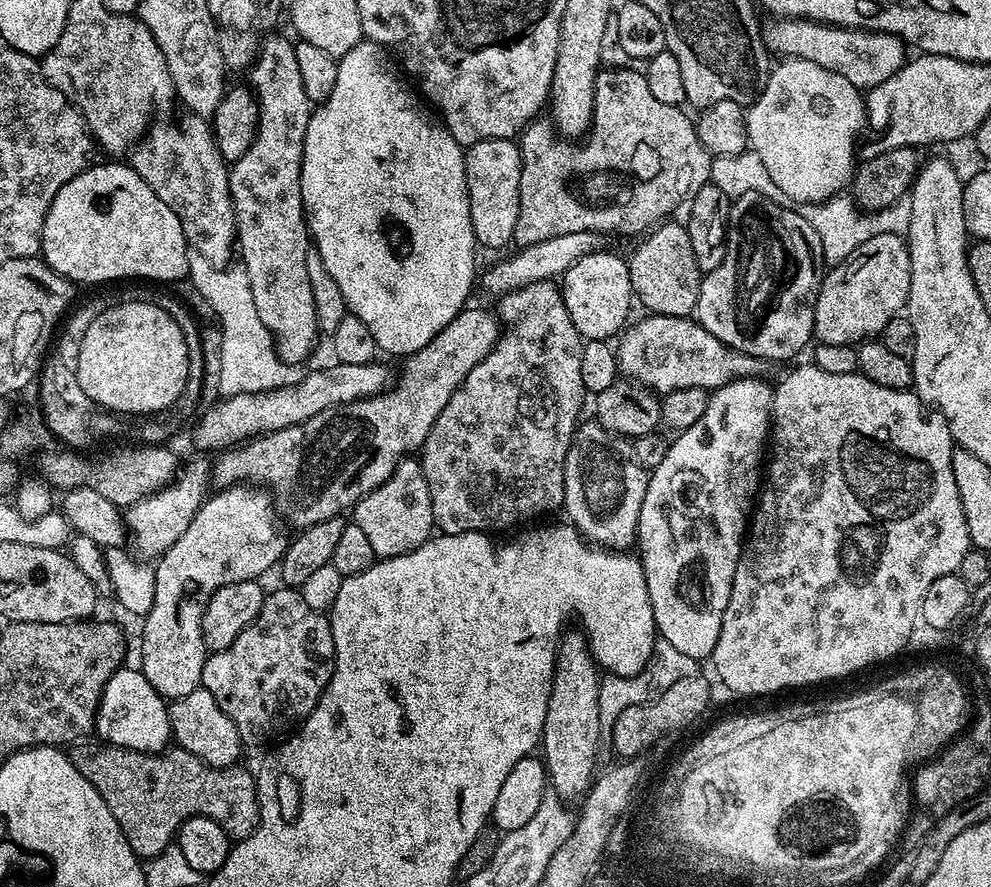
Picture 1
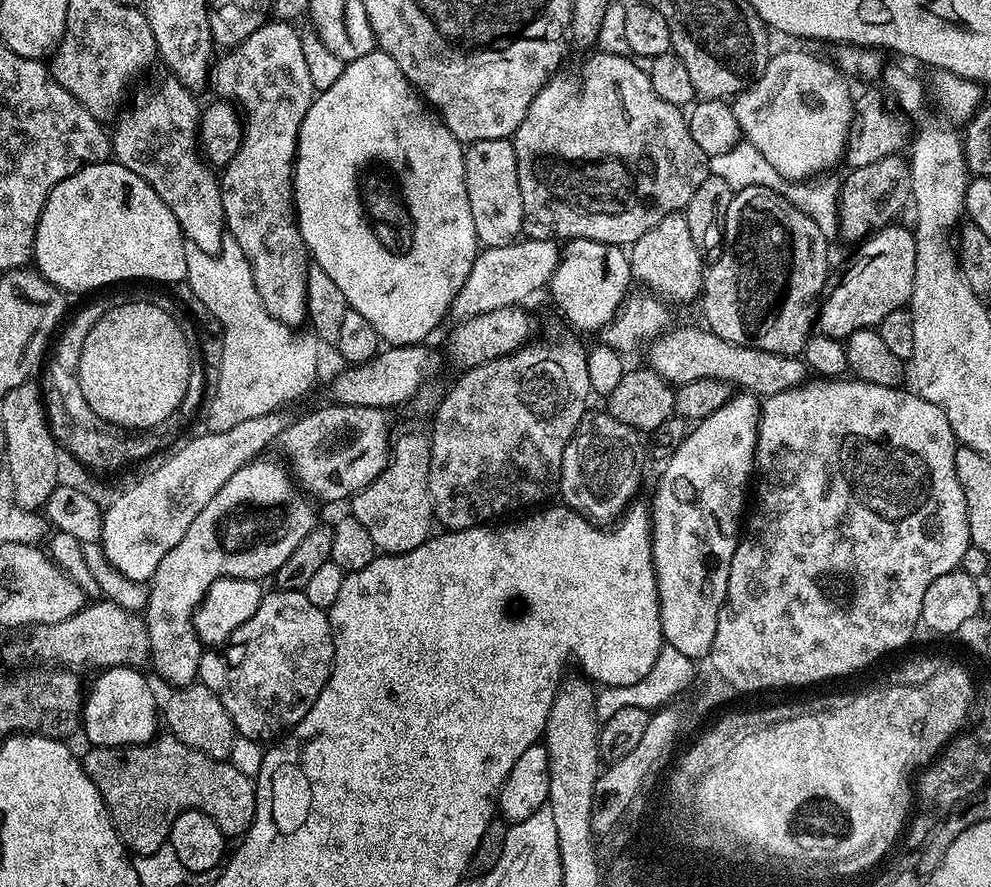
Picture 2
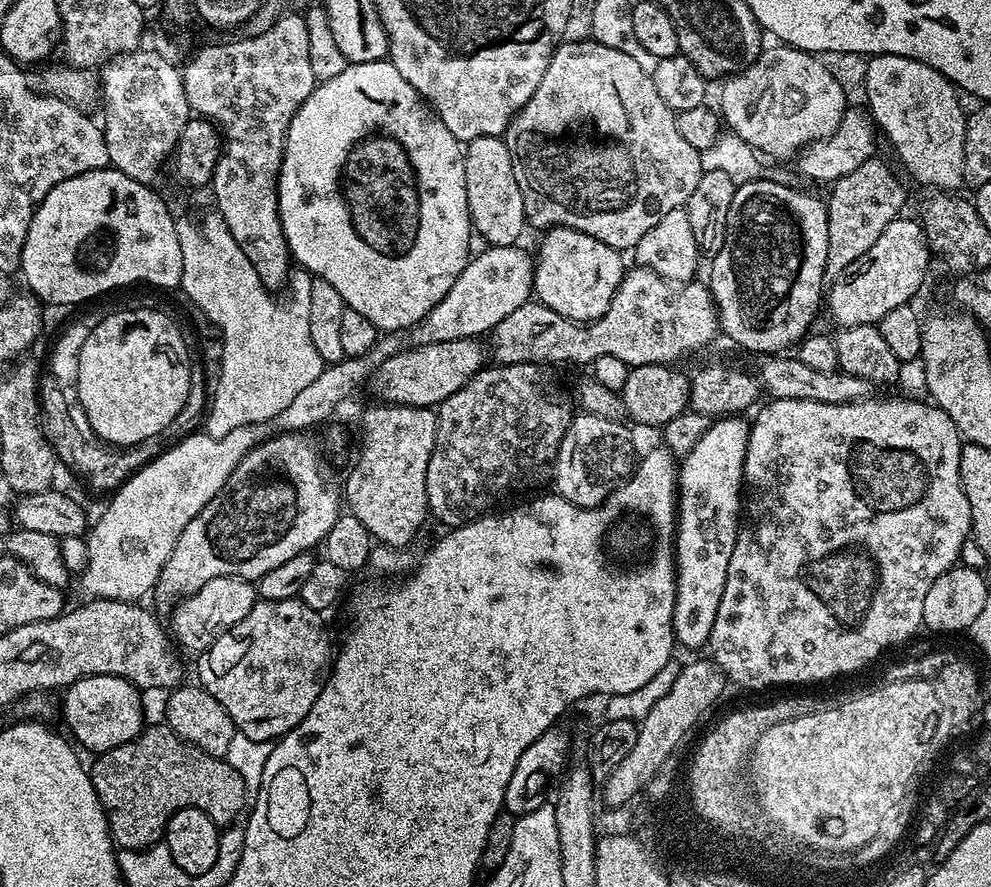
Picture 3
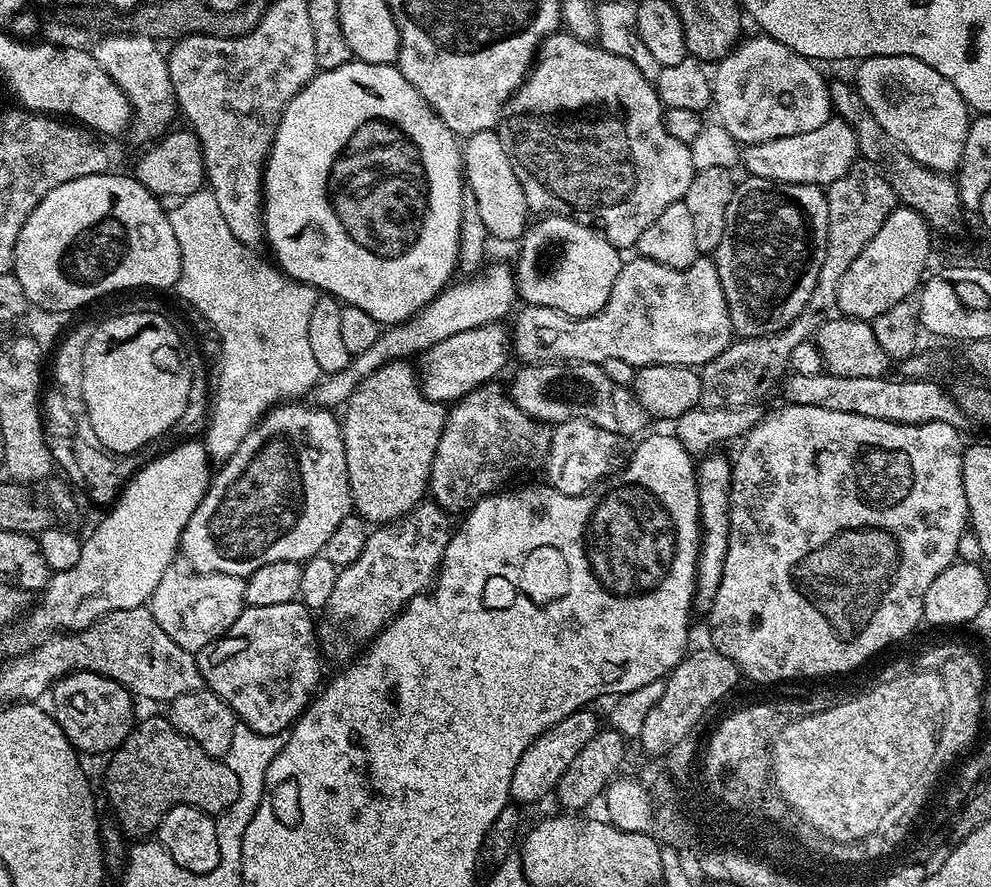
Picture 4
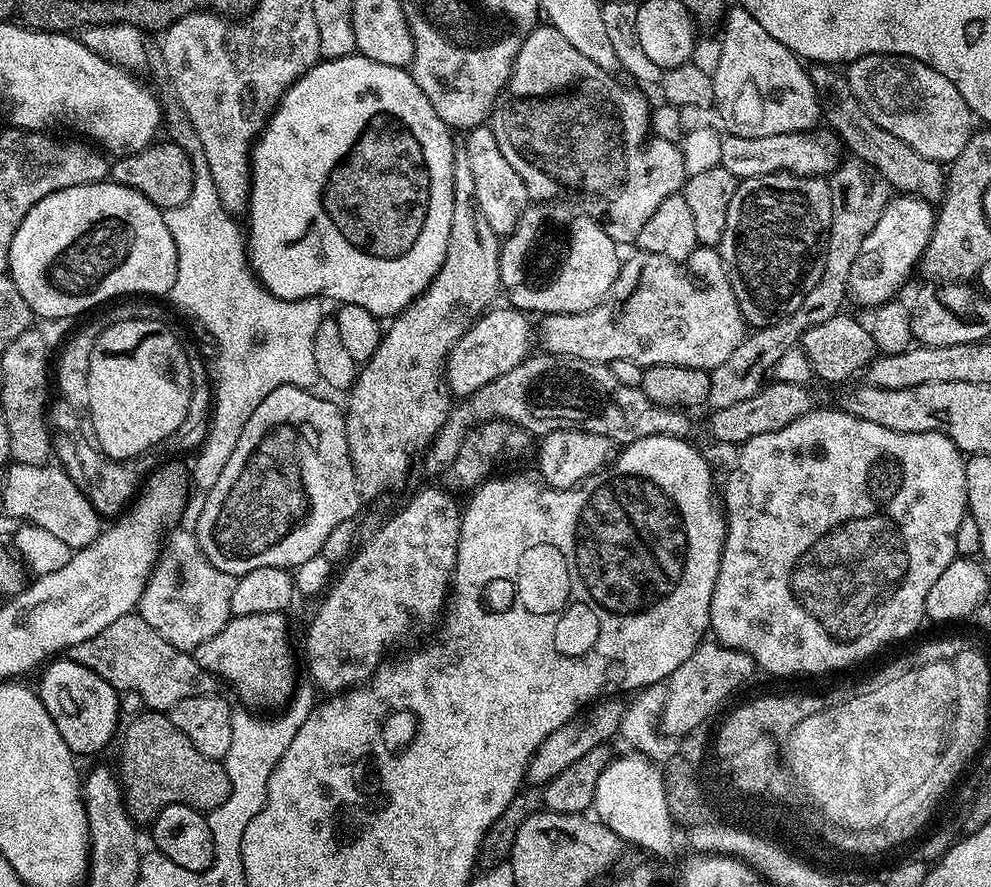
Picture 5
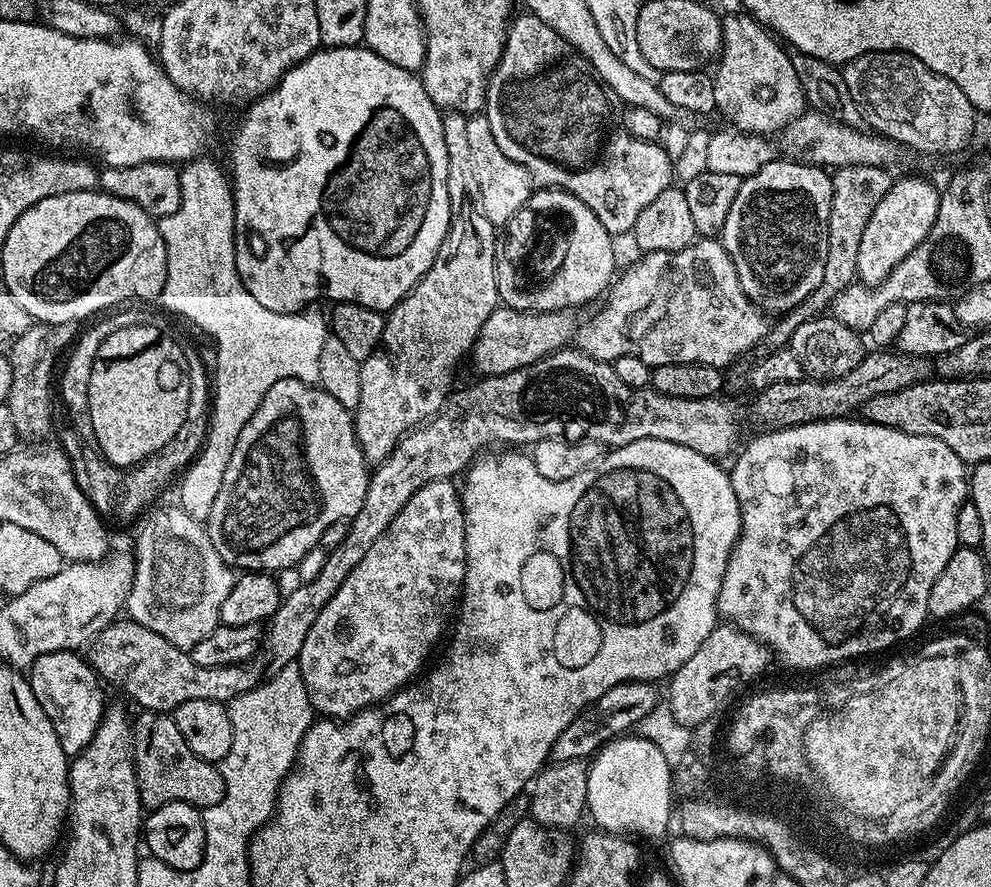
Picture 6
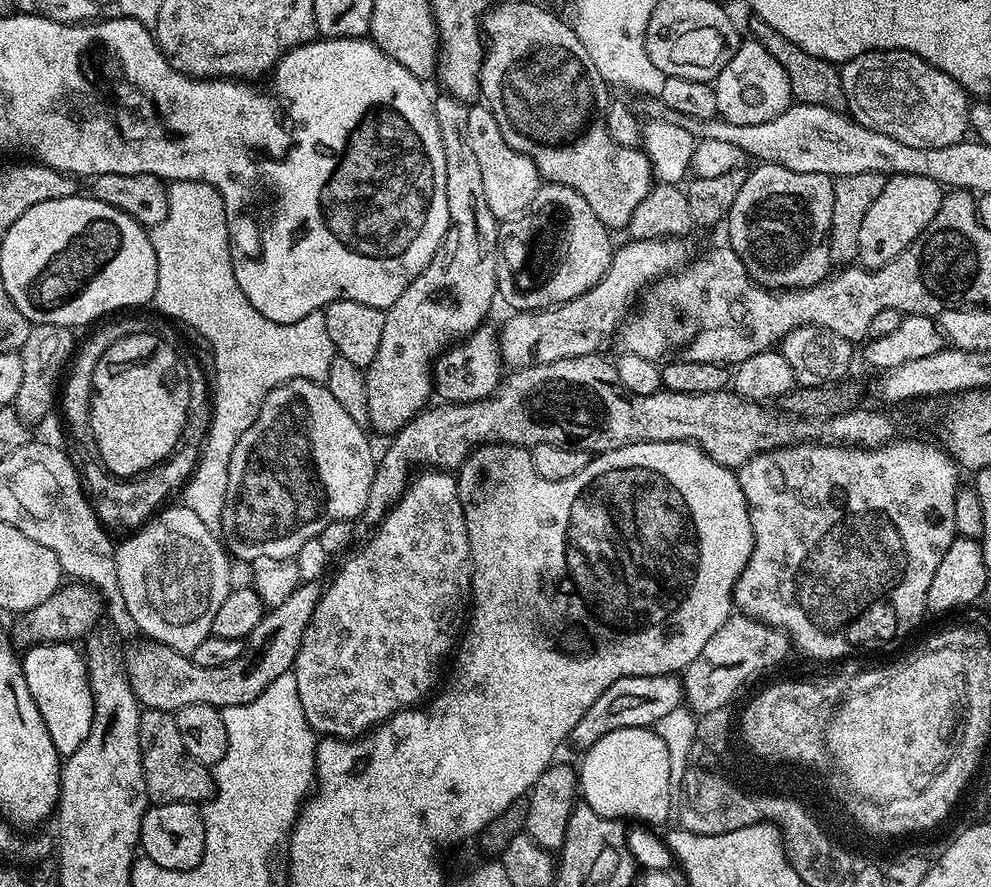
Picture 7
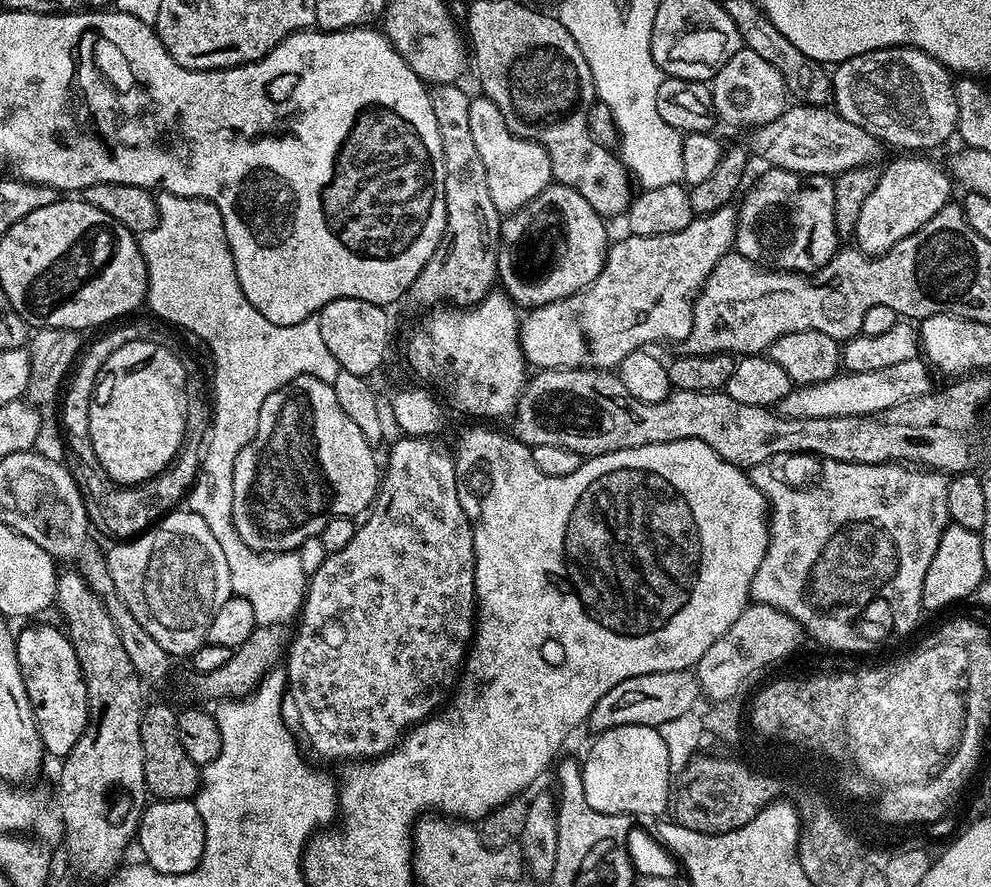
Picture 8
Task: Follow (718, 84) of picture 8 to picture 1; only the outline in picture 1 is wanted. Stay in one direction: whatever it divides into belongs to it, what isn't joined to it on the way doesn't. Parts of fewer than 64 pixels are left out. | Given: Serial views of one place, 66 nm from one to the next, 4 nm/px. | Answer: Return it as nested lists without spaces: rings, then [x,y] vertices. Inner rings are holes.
[[[784,58],[779,63],[769,71],[759,96],[747,105],[748,143],[751,151],[762,158],[762,166],[774,178],[774,186],[789,201],[796,200],[792,202],[797,205],[820,204],[849,187],[858,164],[858,141],[866,128],[866,100],[861,89],[846,82],[842,74],[818,66],[818,62]]]

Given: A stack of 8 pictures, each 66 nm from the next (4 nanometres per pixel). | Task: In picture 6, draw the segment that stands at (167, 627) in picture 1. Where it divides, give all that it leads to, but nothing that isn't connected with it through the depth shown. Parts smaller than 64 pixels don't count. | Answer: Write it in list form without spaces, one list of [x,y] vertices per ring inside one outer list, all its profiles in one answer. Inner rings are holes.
[[[286,378],[274,382],[266,398],[262,398],[258,410],[254,410],[254,418],[250,418],[242,434],[238,434],[234,454],[230,454],[230,466],[226,466],[226,475],[222,477],[222,490],[218,490],[218,498],[214,498],[214,507],[210,510],[206,521],[210,542],[214,542],[214,550],[218,550],[218,558],[222,558],[222,562],[226,562],[233,570],[276,574],[279,573],[279,568],[295,569],[298,561],[309,550],[319,545],[322,534],[326,534],[326,526],[334,526],[334,522],[339,520],[351,521],[352,516],[358,514],[358,510],[362,510],[369,475],[370,464],[365,460],[364,451],[360,448],[356,437],[356,421],[350,409],[342,406],[338,398],[330,398],[330,394],[326,394],[324,388],[307,384],[298,378]]]

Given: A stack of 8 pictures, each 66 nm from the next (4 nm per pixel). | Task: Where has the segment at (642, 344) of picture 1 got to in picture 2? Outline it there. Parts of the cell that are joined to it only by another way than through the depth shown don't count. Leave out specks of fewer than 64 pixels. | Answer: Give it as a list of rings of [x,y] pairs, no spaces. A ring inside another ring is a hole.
[[[676,326],[663,332],[647,349],[647,367],[673,386],[700,378],[714,378],[757,398],[782,394],[782,390],[797,388],[809,379],[810,369],[799,355],[787,356],[750,346],[738,346],[734,342],[726,342],[726,338],[718,338],[718,334],[708,331],[707,327],[699,327]]]

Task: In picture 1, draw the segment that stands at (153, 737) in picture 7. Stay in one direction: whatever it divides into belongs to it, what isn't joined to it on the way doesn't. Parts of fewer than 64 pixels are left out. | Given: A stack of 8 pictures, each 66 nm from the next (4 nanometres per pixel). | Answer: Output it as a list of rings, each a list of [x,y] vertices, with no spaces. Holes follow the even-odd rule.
[[[103,742],[88,743],[77,743],[71,749],[72,764],[102,794],[138,857],[151,858],[166,850],[180,827],[195,816],[218,822],[233,841],[250,838],[260,824],[256,778],[241,766],[211,768],[179,746],[163,752],[135,752]]]

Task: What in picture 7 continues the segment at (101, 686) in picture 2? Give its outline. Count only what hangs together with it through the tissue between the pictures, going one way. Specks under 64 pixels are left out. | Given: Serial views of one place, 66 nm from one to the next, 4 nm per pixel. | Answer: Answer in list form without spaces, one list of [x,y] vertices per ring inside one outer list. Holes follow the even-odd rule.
[[[49,642],[34,644],[23,653],[22,663],[26,686],[30,686],[30,698],[34,698],[34,706],[38,706],[38,714],[42,714],[42,722],[46,722],[46,730],[50,730],[50,742],[54,742],[54,750],[58,750],[61,758],[67,758],[86,742],[86,734],[90,734],[90,722],[94,722],[94,698],[88,681],[88,661],[76,649],[72,642]]]

